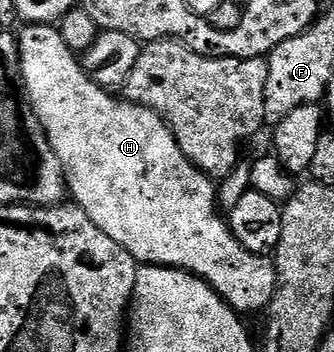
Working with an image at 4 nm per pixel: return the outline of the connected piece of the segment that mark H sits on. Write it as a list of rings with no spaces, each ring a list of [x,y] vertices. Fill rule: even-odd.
[[[27,25],[24,30],[23,34],[21,32],[18,34],[17,40],[19,42],[19,72],[21,74],[21,85],[25,90],[25,101],[29,106],[30,112],[31,109],[35,112],[34,120],[45,131],[53,151],[61,163],[63,176],[67,178],[70,200],[78,205],[85,215],[89,215],[89,219],[93,219],[93,223],[97,223],[97,227],[101,227],[101,231],[105,231],[105,235],[109,235],[109,239],[113,239],[113,243],[121,243],[121,247],[125,247],[125,251],[129,251],[129,255],[133,255],[136,262],[148,265],[169,265],[172,269],[184,269],[187,273],[194,275],[194,277],[199,277],[205,283],[209,283],[213,287],[213,291],[217,291],[217,295],[222,297],[240,315],[255,313],[258,309],[260,311],[266,310],[275,294],[274,260],[270,256],[259,257],[255,253],[245,251],[245,247],[241,247],[241,243],[237,243],[237,239],[231,233],[230,224],[224,218],[222,221],[215,214],[215,209],[217,210],[216,182],[208,177],[207,174],[201,172],[183,154],[177,139],[173,135],[173,131],[163,122],[162,117],[157,116],[152,109],[147,109],[144,105],[134,105],[132,101],[128,101],[114,92],[101,88],[84,71],[82,60],[75,52],[69,47],[65,47],[65,39],[61,39],[61,35],[55,25]]]

